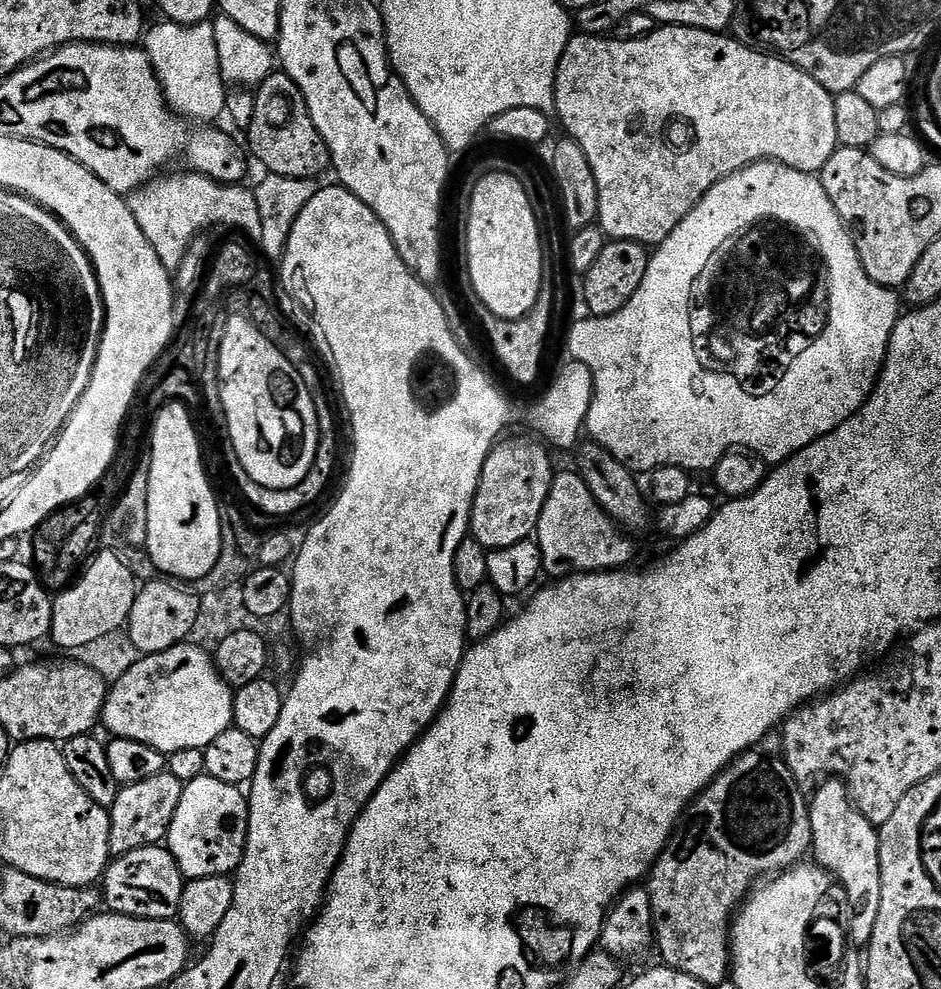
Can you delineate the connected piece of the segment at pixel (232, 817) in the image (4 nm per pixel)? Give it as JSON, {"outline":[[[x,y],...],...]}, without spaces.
{"outline":[[[207,774],[187,781],[182,798],[176,801],[176,813],[166,837],[166,847],[176,859],[185,881],[211,876],[231,877],[244,862],[244,847],[248,845],[248,796],[237,785],[218,782]]]}

